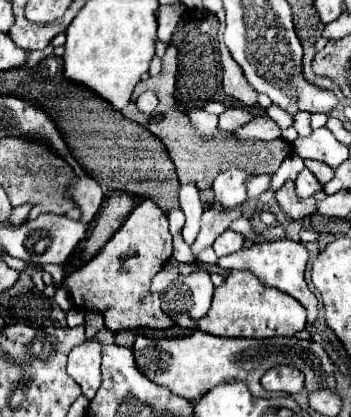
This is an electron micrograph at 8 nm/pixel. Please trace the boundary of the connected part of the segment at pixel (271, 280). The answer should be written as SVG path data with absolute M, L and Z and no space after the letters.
M282 237L282 239L272 239L272 241L260 241L250 249L240 249L240 251L228 255L228 257L218 259L216 265L222 267L222 269L252 269L264 285L276 287L276 289L296 297L308 311L308 325L314 325L316 319L318 319L318 299L308 289L308 285L304 281L306 261L308 261L306 247L302 243L296 243L296 241L290 241L290 239Z

